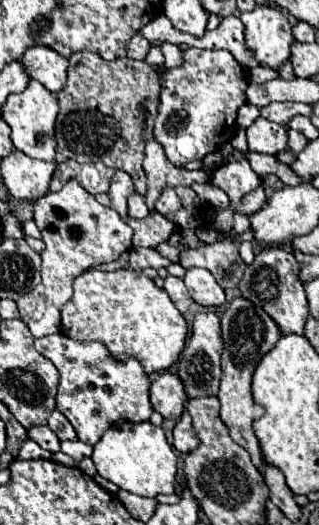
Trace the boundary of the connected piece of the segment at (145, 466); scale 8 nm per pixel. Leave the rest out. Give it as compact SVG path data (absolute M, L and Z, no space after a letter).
M140 422L140 424L126 424L120 430L110 428L94 446L92 460L96 464L98 474L114 482L120 490L146 498L156 498L158 494L174 494L176 456L160 426Z

